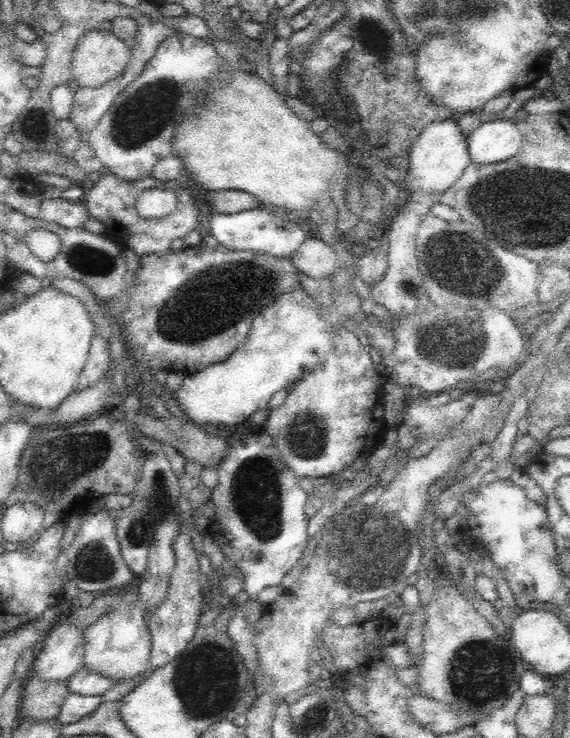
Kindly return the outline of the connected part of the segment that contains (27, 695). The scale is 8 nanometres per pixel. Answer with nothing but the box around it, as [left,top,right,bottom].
[18,677,70,722]

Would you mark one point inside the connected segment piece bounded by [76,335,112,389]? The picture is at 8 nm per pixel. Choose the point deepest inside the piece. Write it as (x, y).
(98, 359)

